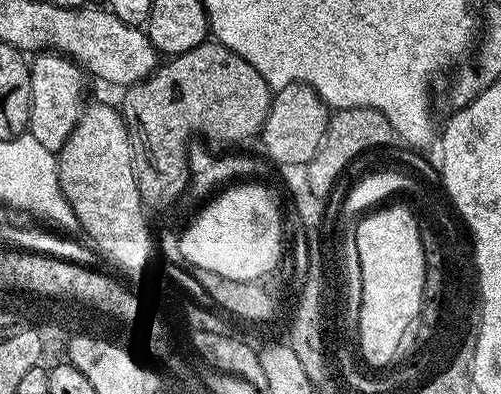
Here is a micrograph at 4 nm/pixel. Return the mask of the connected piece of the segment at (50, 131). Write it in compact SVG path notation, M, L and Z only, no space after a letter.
M40 52L31 59L32 107L28 117L27 133L42 148L59 152L66 144L76 121L82 116L85 71L72 58L59 52Z

